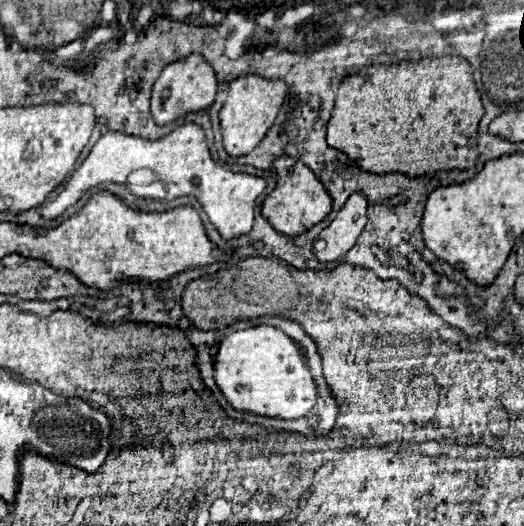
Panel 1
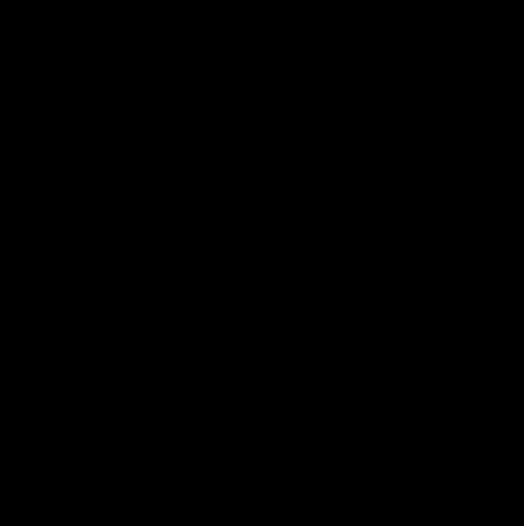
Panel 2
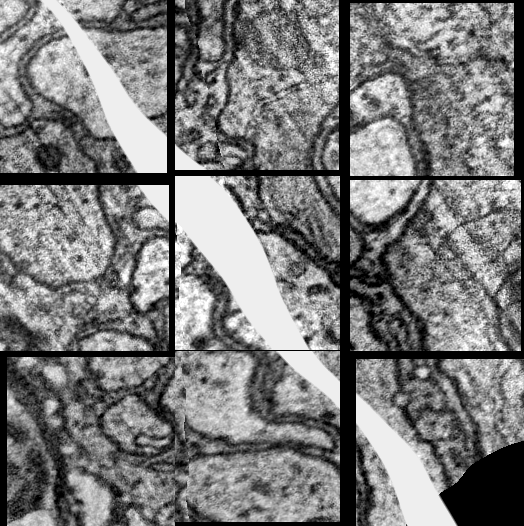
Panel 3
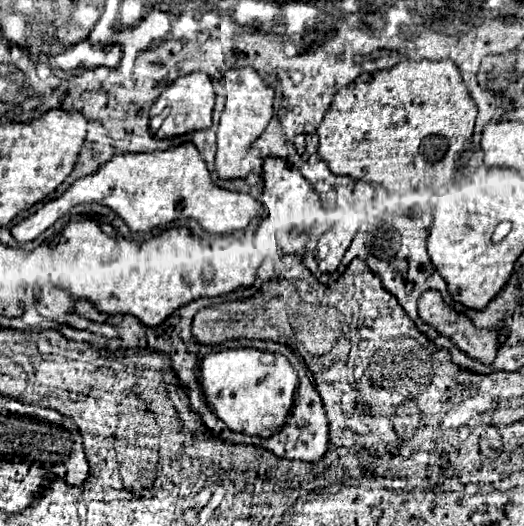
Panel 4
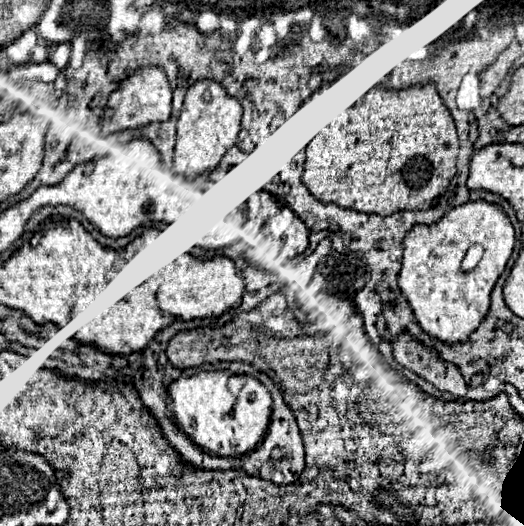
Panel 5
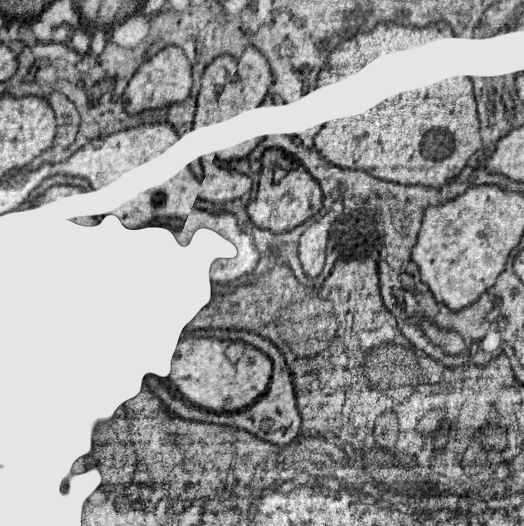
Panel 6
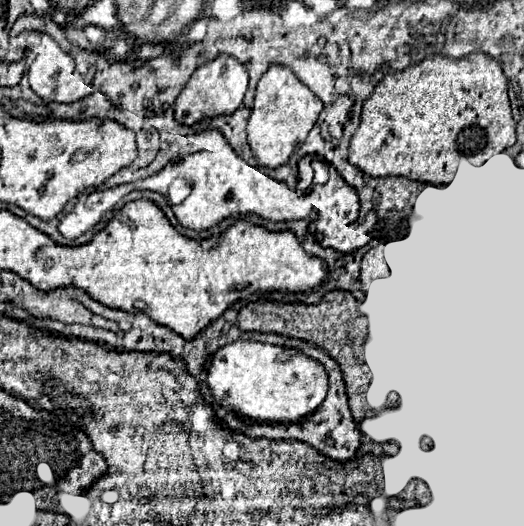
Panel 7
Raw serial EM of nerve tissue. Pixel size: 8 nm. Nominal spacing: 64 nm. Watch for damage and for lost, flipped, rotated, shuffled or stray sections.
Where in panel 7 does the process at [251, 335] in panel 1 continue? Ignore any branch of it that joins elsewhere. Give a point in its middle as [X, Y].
[249, 379]

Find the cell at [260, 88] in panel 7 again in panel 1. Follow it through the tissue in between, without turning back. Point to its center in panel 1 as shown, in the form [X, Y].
[253, 103]

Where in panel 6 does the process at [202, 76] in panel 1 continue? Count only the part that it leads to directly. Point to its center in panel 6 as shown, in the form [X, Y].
[166, 79]

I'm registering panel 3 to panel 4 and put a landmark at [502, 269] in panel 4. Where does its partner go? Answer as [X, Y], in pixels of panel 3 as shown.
[144, 33]

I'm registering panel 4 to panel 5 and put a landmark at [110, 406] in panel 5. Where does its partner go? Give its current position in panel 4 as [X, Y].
[133, 377]

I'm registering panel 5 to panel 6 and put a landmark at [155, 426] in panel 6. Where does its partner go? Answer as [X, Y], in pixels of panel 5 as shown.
[163, 479]

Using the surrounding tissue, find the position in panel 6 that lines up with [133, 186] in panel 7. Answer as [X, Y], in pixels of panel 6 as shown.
[55, 168]

